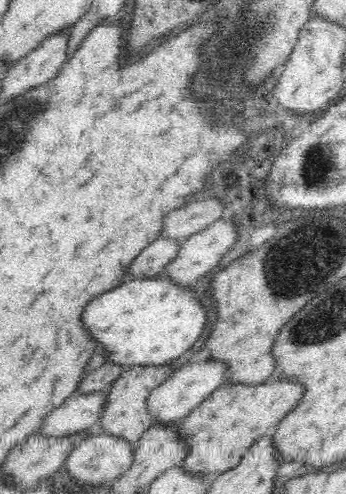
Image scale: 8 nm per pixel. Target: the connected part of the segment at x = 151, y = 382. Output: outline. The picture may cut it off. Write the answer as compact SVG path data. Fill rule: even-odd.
M169 363L160 366L134 366L134 368L122 370L119 377L111 382L104 392L104 410L100 414L100 420L96 429L100 433L112 437L120 437L128 444L134 444L152 427L152 419L148 413L148 393L153 388L160 386L172 373Z

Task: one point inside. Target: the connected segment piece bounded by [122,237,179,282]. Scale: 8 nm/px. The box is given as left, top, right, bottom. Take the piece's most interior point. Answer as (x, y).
(148, 263)

